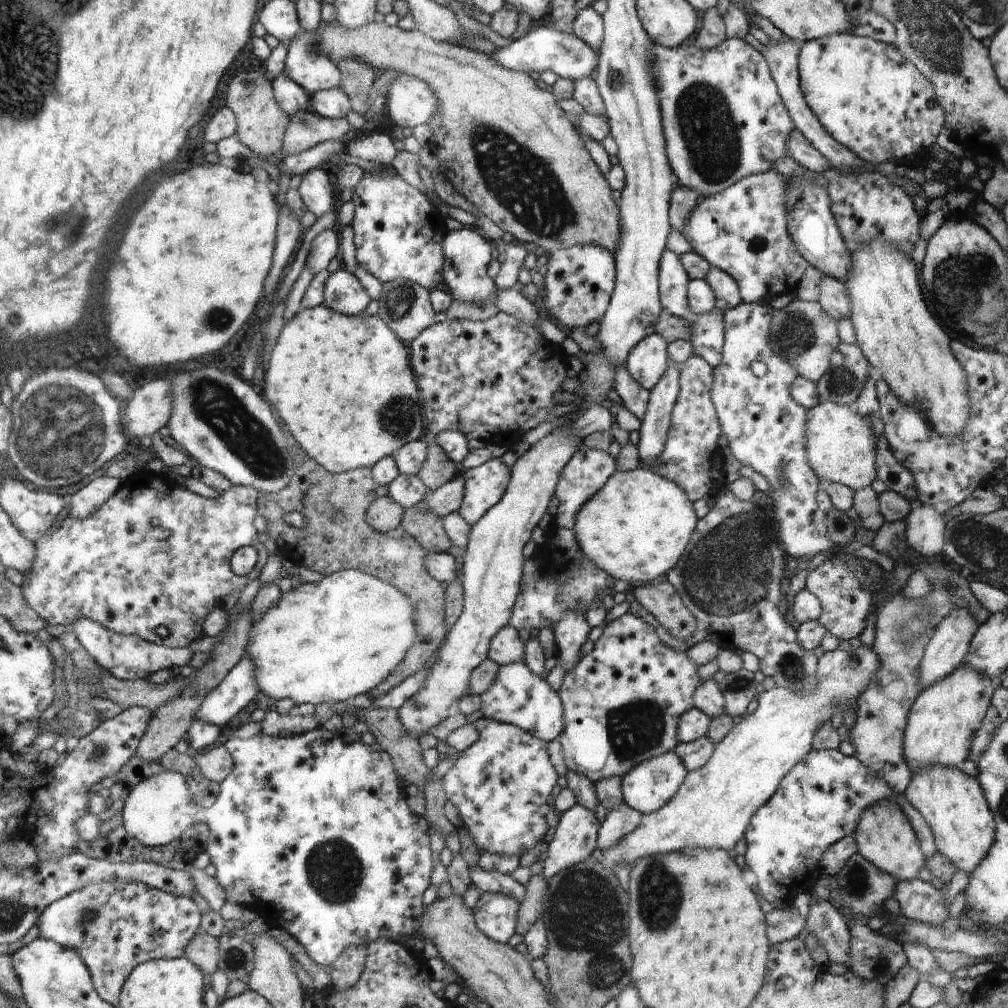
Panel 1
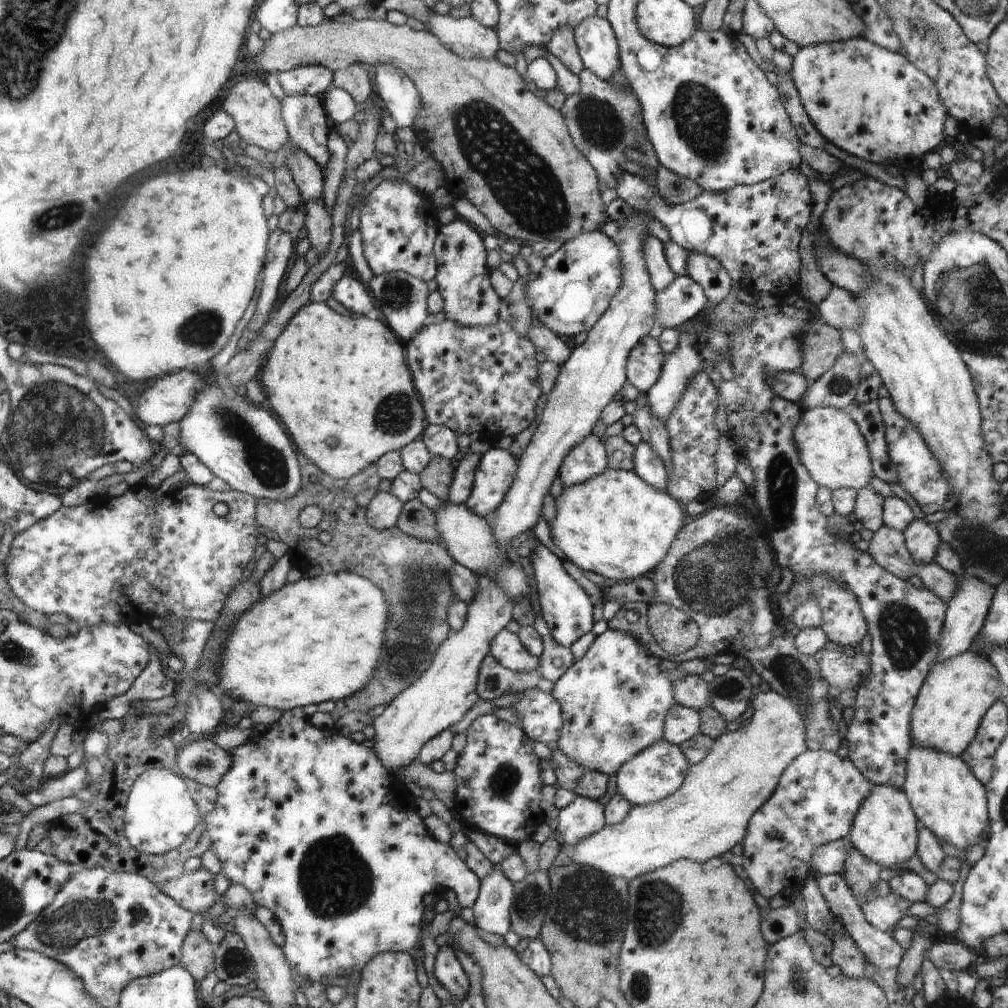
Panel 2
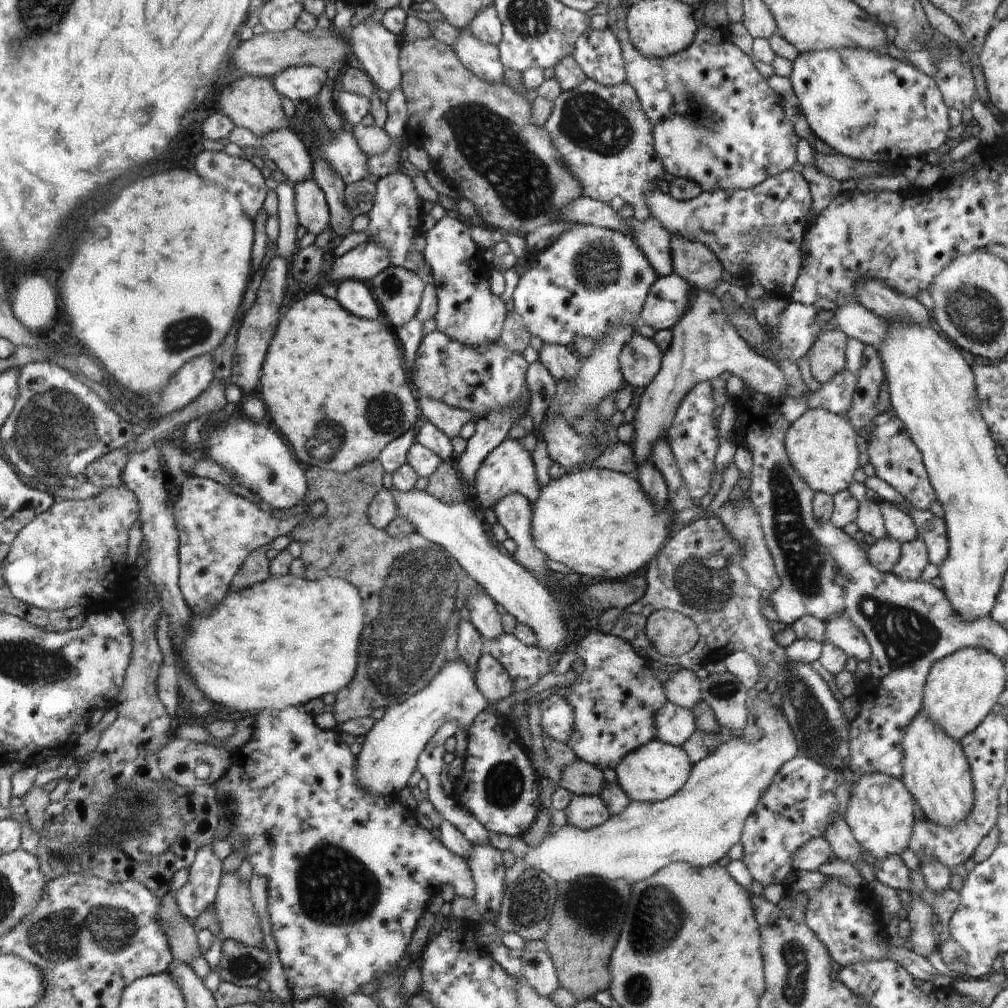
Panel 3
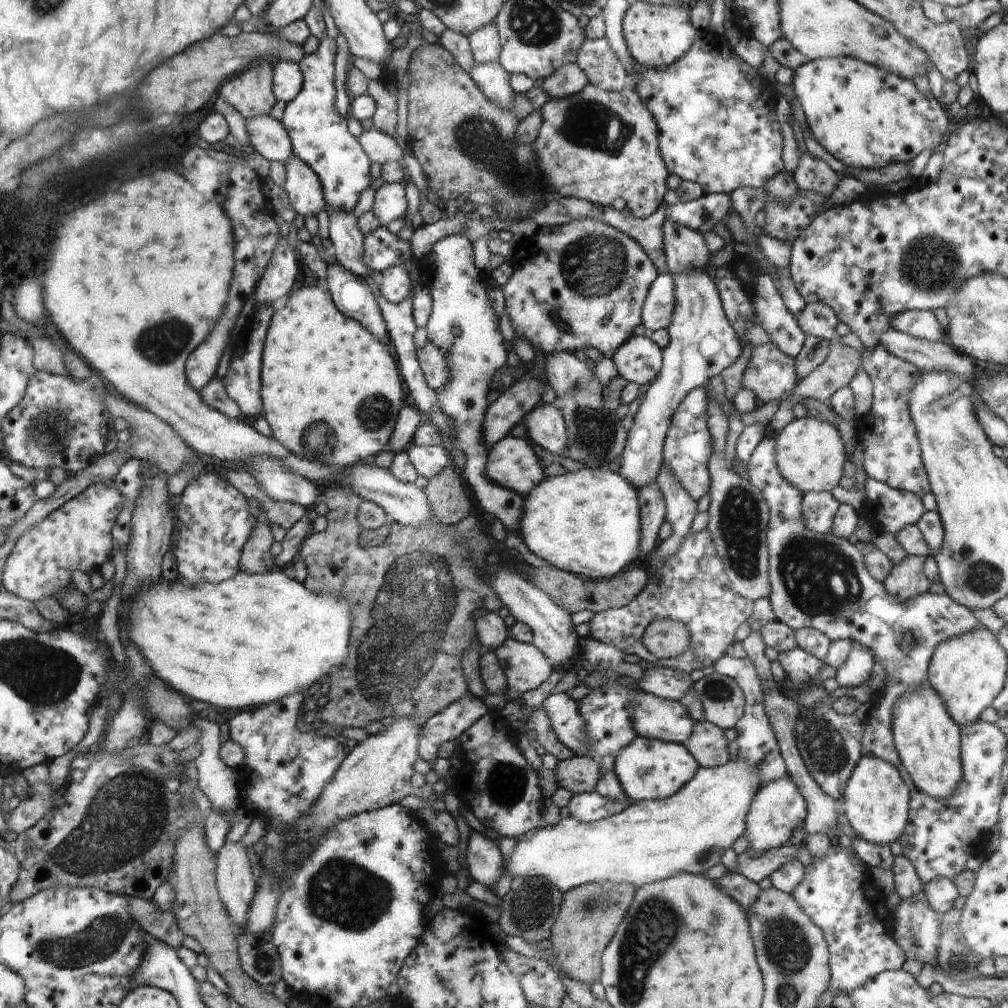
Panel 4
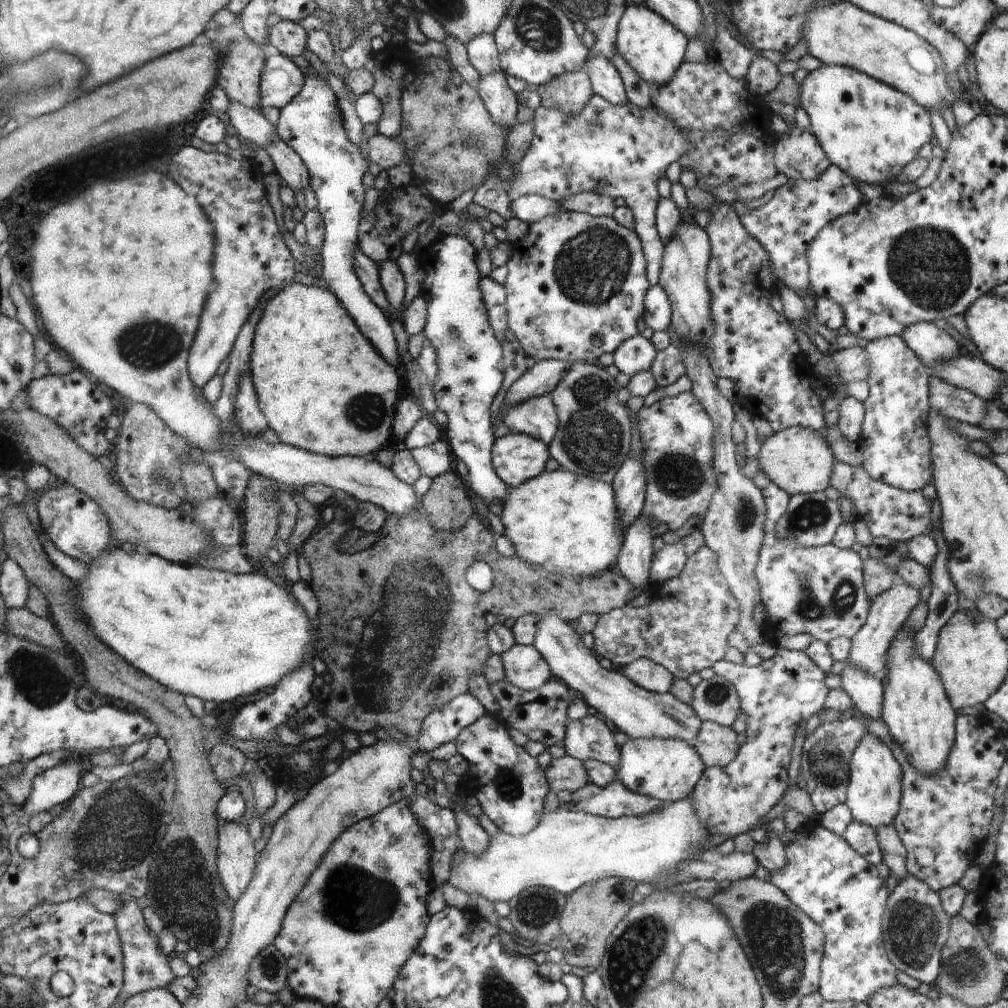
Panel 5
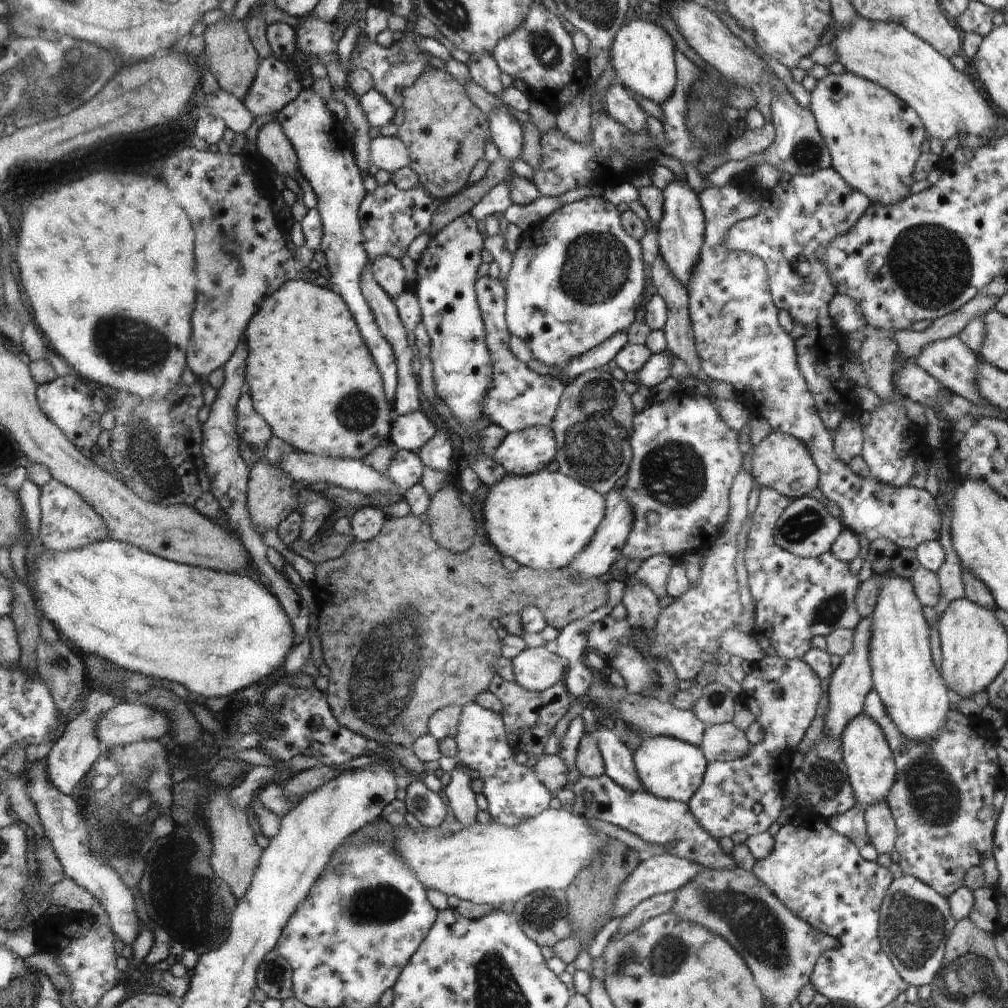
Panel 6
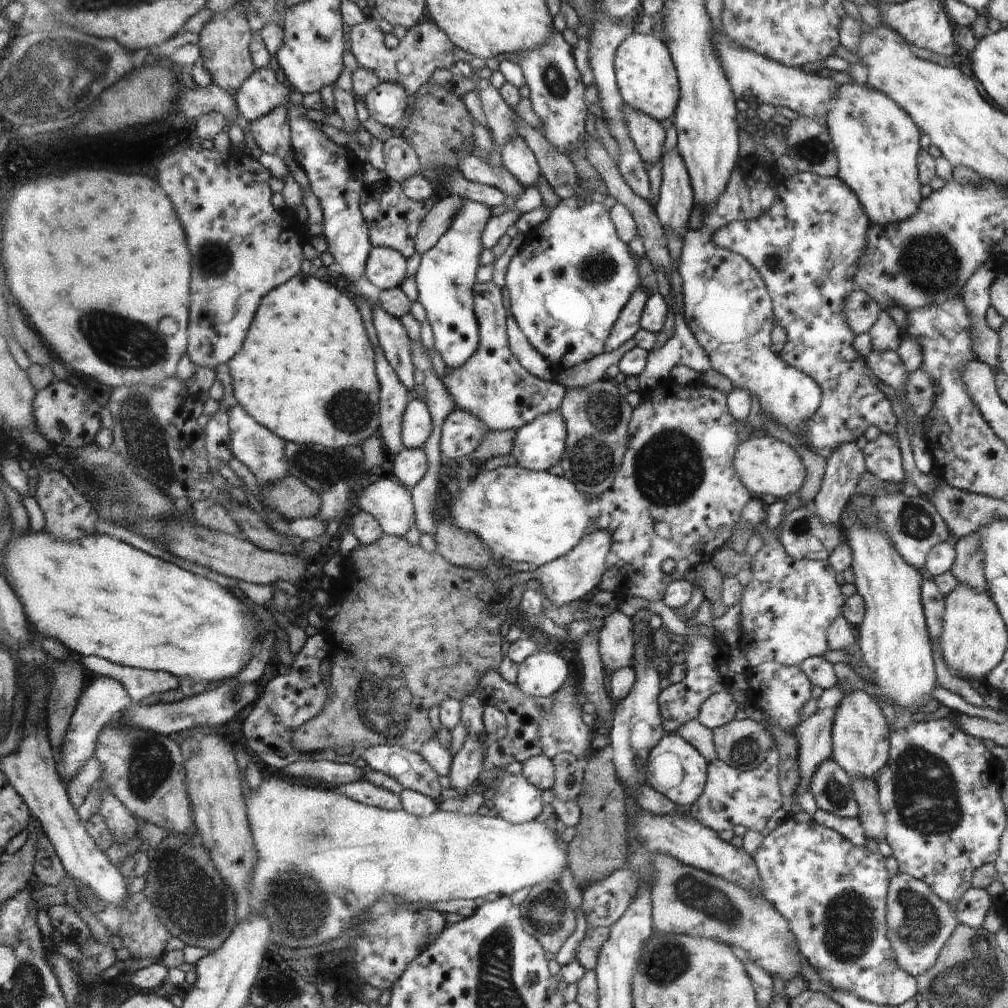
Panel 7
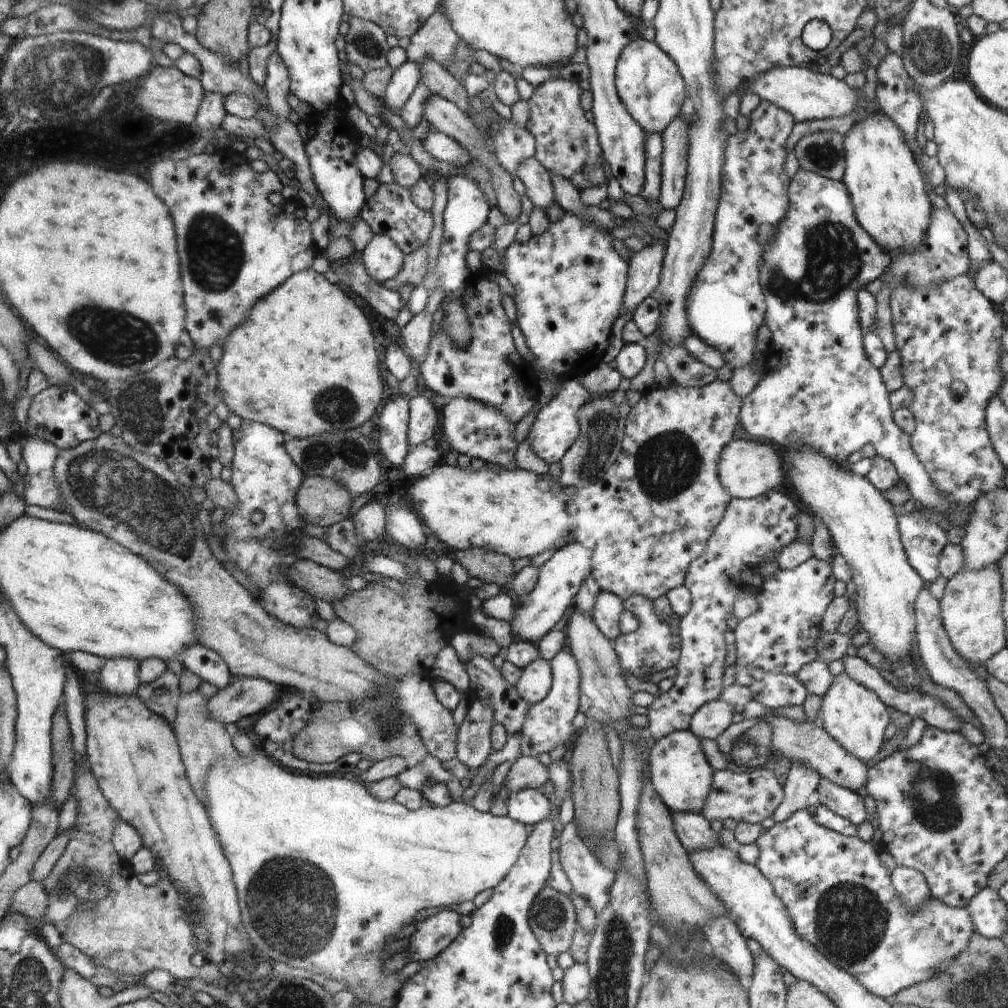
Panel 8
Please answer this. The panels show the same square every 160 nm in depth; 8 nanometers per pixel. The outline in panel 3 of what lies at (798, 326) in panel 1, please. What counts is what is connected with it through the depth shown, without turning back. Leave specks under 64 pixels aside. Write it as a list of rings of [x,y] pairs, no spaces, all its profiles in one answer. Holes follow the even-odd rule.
[[[842,329],[822,331],[805,358],[812,376],[820,384],[828,382],[835,374],[846,370],[845,348],[849,337]]]

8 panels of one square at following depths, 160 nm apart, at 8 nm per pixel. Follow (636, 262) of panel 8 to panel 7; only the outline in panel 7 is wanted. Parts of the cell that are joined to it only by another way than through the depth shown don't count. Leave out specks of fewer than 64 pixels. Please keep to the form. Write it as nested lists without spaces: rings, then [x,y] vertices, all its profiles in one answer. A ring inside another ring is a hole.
[[[638,288],[638,292],[634,292],[633,298],[630,299],[621,314],[621,319],[617,321],[617,325],[613,328],[612,335],[606,340],[606,353],[617,350],[626,341],[636,336],[636,332],[640,329],[639,320],[649,296],[650,294],[644,292],[642,288]]]

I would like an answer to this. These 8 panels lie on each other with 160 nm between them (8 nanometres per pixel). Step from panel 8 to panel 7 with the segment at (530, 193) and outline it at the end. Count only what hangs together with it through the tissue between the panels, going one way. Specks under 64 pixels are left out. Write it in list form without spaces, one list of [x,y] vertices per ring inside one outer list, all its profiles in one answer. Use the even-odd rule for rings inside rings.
[[[514,136],[498,150],[502,164],[527,189],[538,184],[540,168],[532,150],[520,136]]]

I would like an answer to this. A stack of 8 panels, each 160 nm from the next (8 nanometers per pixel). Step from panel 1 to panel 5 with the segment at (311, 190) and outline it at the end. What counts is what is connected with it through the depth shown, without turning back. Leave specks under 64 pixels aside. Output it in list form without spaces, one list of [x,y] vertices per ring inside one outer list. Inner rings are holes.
[[[229,101],[225,112],[228,114],[230,126],[236,130],[235,134],[239,138],[244,138],[244,140],[264,149],[273,141],[276,127],[264,117],[261,109]]]

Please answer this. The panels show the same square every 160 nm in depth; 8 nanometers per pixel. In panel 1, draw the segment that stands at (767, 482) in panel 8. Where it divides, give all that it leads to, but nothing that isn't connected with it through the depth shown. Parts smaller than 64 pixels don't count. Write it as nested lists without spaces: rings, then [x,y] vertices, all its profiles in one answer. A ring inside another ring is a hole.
[[[826,401],[808,409],[805,452],[808,454],[809,467],[820,482],[840,483],[855,492],[871,486],[876,478],[876,438],[864,418],[860,418],[859,413],[851,412],[848,405]]]

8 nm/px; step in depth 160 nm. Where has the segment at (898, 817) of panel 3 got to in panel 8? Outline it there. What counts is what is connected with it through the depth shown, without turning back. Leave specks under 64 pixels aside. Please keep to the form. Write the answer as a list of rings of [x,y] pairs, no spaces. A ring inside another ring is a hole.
[[[840,674],[834,677],[833,686],[822,698],[818,717],[818,721],[822,723],[830,738],[834,738],[846,752],[867,765],[880,752],[884,742],[882,740],[884,730],[890,724],[890,714],[878,698],[876,693],[865,688],[863,684],[858,684],[858,681],[852,680],[852,677]]]

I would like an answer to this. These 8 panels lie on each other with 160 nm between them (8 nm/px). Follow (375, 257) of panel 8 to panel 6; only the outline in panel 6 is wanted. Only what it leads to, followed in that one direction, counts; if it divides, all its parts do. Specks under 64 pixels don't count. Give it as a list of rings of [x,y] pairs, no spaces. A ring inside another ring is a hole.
[[[382,256],[371,262],[372,276],[386,295],[396,300],[408,289],[406,272],[401,262],[392,256]]]

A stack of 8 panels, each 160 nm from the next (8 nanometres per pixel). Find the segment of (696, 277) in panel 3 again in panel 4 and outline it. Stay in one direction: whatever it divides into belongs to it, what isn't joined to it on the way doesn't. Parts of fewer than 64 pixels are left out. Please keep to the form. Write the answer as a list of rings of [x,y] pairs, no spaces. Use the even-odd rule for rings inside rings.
[[[668,216],[661,227],[663,251],[669,272],[705,271],[710,257],[702,235],[687,226],[674,224]]]

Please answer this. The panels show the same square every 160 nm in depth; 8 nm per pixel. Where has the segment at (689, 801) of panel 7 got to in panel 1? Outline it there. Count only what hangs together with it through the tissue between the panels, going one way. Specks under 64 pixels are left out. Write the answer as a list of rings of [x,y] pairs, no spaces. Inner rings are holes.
[[[673,750],[666,751],[653,759],[645,760],[622,777],[621,789],[624,802],[630,808],[641,812],[642,815],[657,811],[670,802],[676,792],[680,790],[681,784],[688,778],[688,772],[686,764]]]

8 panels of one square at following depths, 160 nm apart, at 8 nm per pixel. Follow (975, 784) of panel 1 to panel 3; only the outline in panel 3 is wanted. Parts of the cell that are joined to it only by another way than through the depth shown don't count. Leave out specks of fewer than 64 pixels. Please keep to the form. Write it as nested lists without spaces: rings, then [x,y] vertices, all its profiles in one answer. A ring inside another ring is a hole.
[[[924,711],[905,728],[904,774],[902,782],[919,802],[926,818],[945,827],[963,821],[973,810],[974,789],[972,766],[962,744],[937,725]]]

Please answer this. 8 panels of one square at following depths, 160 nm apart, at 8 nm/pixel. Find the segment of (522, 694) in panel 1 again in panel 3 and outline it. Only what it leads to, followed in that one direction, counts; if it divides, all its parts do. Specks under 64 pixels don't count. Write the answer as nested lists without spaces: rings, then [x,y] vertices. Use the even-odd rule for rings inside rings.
[[[561,693],[550,695],[540,703],[540,726],[543,735],[566,743],[573,734],[575,716],[573,708]]]

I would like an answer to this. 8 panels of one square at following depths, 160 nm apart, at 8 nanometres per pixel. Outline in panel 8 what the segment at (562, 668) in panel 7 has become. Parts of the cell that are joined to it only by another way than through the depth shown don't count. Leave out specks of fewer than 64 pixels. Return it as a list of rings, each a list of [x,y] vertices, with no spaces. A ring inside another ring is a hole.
[[[539,657],[521,669],[521,676],[515,688],[521,698],[530,702],[530,705],[534,705],[548,695],[551,686],[552,668],[550,668],[550,662]]]

